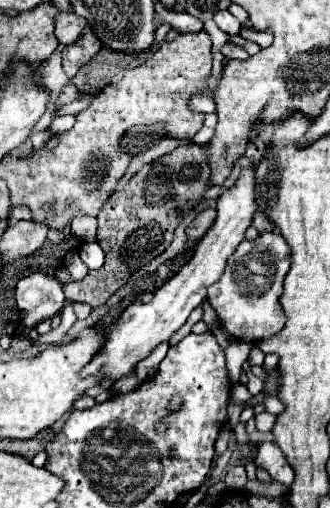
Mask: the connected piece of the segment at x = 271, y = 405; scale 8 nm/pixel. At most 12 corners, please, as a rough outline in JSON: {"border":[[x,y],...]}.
{"border":[[265,394],[263,406],[271,414],[279,414],[283,404],[275,394]]}

